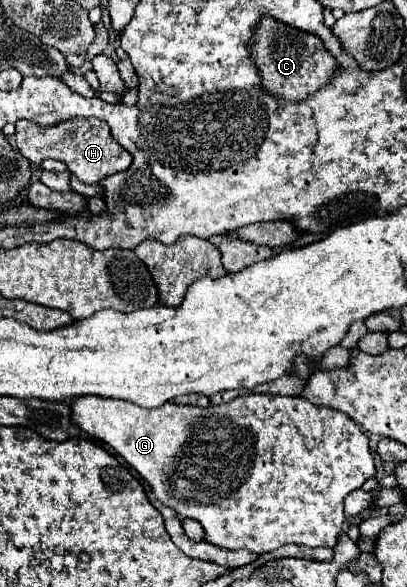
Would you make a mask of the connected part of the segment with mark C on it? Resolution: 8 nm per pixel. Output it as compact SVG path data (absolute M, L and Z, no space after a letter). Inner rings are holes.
M262 19L262 23L256 29L256 37L252 41L250 51L252 59L260 69L262 85L266 87L266 91L290 101L314 95L316 89L320 89L334 77L336 59L324 49L318 37L298 31L294 27L286 27L284 23L274 19Z

